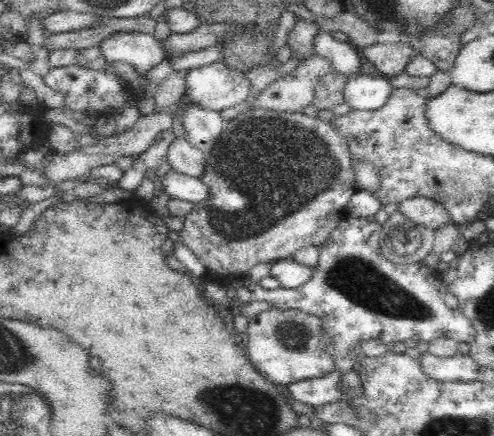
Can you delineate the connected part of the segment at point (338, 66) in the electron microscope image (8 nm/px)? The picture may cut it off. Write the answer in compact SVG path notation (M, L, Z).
M319 31L314 37L313 49L317 57L325 58L333 63L334 71L347 76L360 75L361 55L353 49L353 44L335 40L327 31Z

